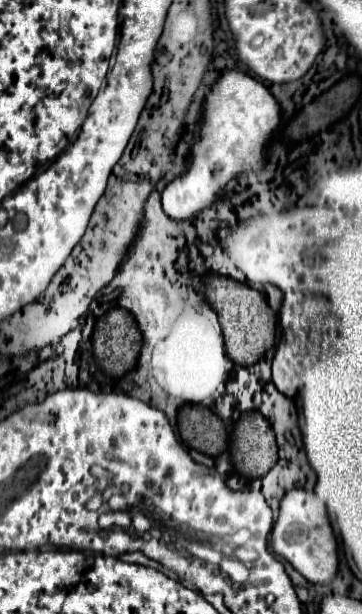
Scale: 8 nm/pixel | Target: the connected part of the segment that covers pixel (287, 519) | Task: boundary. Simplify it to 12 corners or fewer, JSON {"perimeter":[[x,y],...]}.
{"perimeter":[[308,489],[280,501],[272,549],[310,583],[330,583],[338,547]]}

